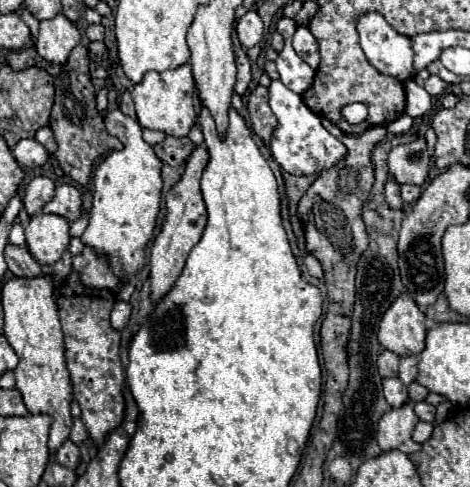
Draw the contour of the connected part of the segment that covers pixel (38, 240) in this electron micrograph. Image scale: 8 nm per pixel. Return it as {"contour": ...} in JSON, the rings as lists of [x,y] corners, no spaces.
{"contour":[[[38,213],[30,219],[26,227],[26,245],[28,251],[42,265],[56,263],[70,243],[70,225],[64,217]]]}

